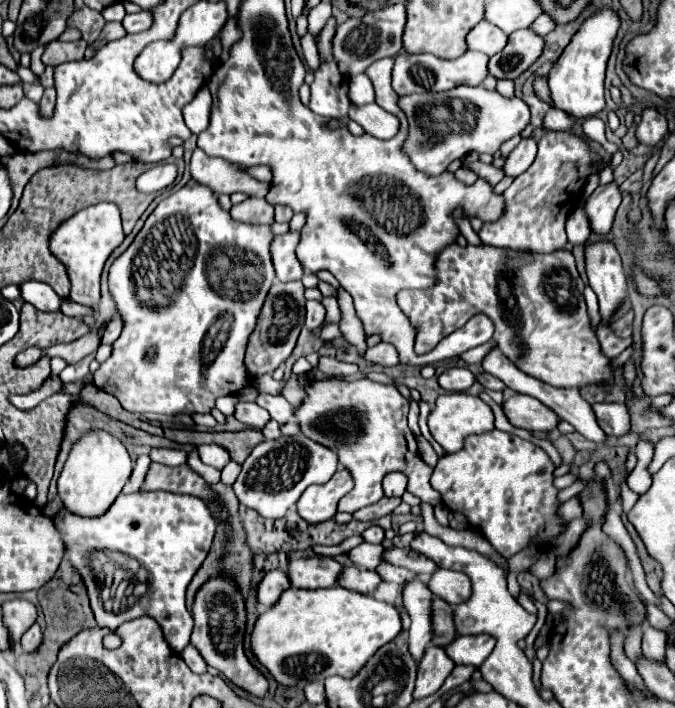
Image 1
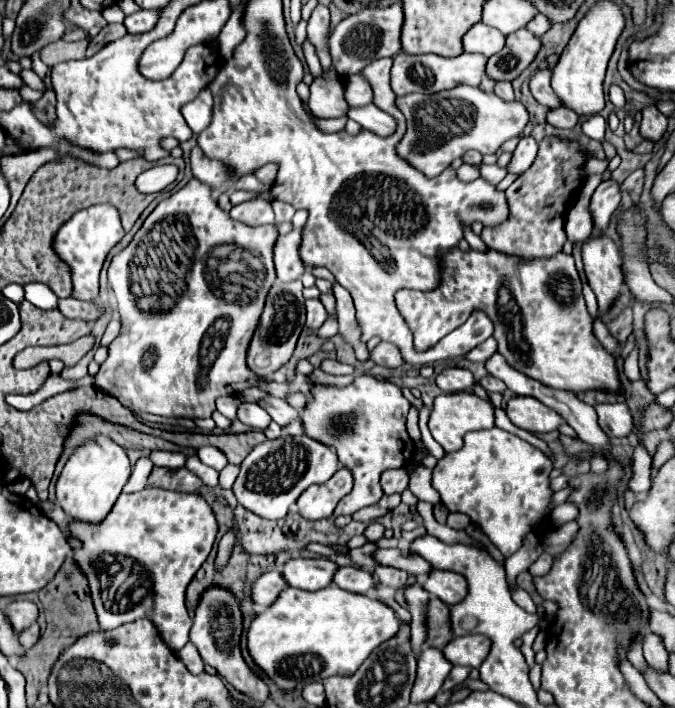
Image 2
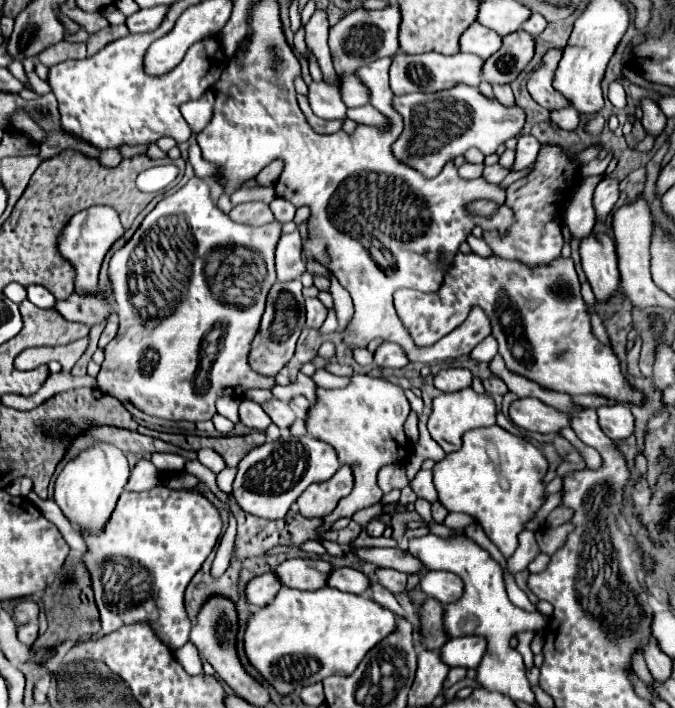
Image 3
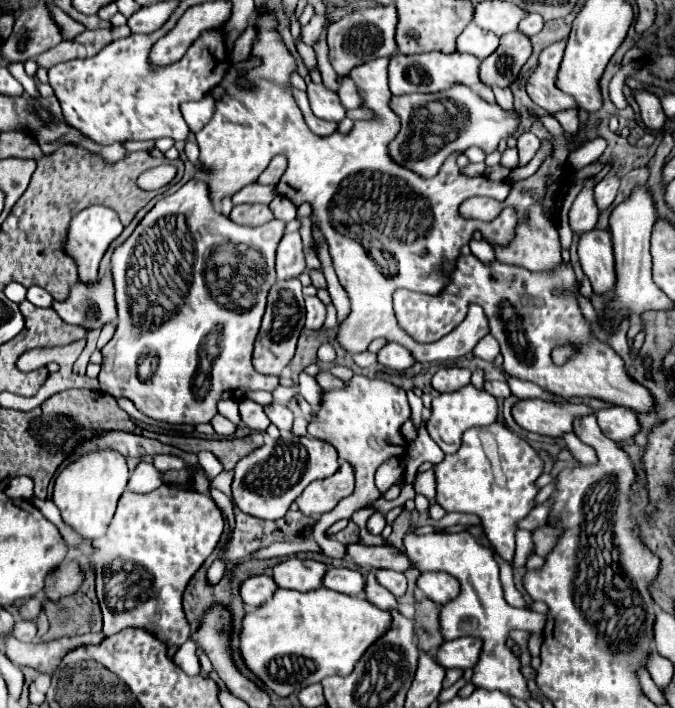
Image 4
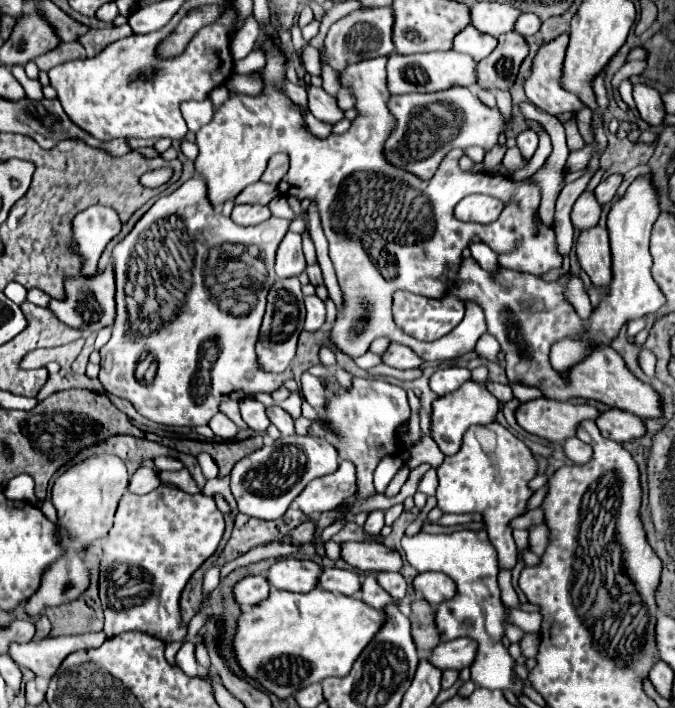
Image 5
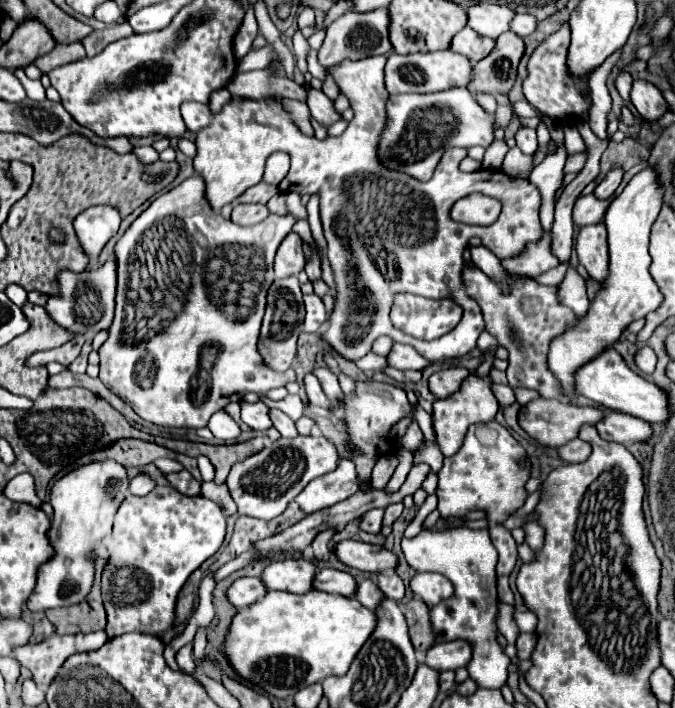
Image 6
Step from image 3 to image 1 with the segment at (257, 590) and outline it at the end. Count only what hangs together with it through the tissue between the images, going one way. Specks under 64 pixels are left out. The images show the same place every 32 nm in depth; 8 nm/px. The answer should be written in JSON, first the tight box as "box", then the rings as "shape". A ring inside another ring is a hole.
{"box":[256,570,290,606],"shape":[[[272,570],[272,572],[264,574],[260,584],[256,586],[256,600],[262,606],[272,606],[286,588],[290,588],[290,580],[288,580],[286,572]]]}

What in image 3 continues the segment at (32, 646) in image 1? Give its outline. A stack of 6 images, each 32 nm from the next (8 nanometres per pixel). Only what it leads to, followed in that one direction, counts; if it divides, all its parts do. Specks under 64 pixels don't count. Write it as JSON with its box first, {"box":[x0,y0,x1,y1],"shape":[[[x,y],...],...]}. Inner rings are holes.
{"box":[18,622,38,644],"shape":[[[36,622],[18,626],[18,640],[20,640],[20,642],[24,642],[24,644],[34,644],[36,636],[38,636],[38,624],[36,624]]]}

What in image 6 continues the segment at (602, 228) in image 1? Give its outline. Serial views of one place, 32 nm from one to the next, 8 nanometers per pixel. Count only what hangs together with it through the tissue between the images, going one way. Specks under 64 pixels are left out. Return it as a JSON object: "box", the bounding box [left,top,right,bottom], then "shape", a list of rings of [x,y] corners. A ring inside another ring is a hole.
{"box":[594,166,622,198],"shape":[[[614,166],[608,170],[608,174],[602,178],[602,182],[594,188],[594,194],[598,198],[610,198],[616,192],[620,182],[622,182],[622,170],[618,166]]]}

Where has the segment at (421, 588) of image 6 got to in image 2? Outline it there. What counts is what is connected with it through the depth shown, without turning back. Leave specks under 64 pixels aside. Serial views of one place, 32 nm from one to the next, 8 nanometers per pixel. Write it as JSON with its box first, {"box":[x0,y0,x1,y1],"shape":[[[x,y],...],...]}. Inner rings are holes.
{"box":[422,570,466,606],"shape":[[[432,570],[422,586],[426,592],[440,598],[448,606],[460,602],[466,596],[466,580],[456,572]]]}

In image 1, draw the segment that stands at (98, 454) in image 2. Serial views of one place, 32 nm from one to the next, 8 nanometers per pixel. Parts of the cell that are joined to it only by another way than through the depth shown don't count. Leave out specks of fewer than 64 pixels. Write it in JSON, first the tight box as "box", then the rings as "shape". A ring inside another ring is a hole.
{"box":[58,432,132,516],"shape":[[[90,432],[72,446],[72,452],[58,478],[58,500],[66,512],[76,516],[102,516],[122,492],[130,472],[132,462],[124,444],[108,432]]]}

